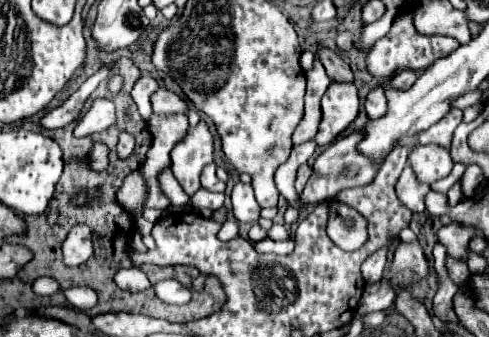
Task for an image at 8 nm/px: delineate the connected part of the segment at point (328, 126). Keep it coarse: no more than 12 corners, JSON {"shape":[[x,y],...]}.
{"shape":[[330,83],[316,145],[330,145],[360,111],[354,85]]}

